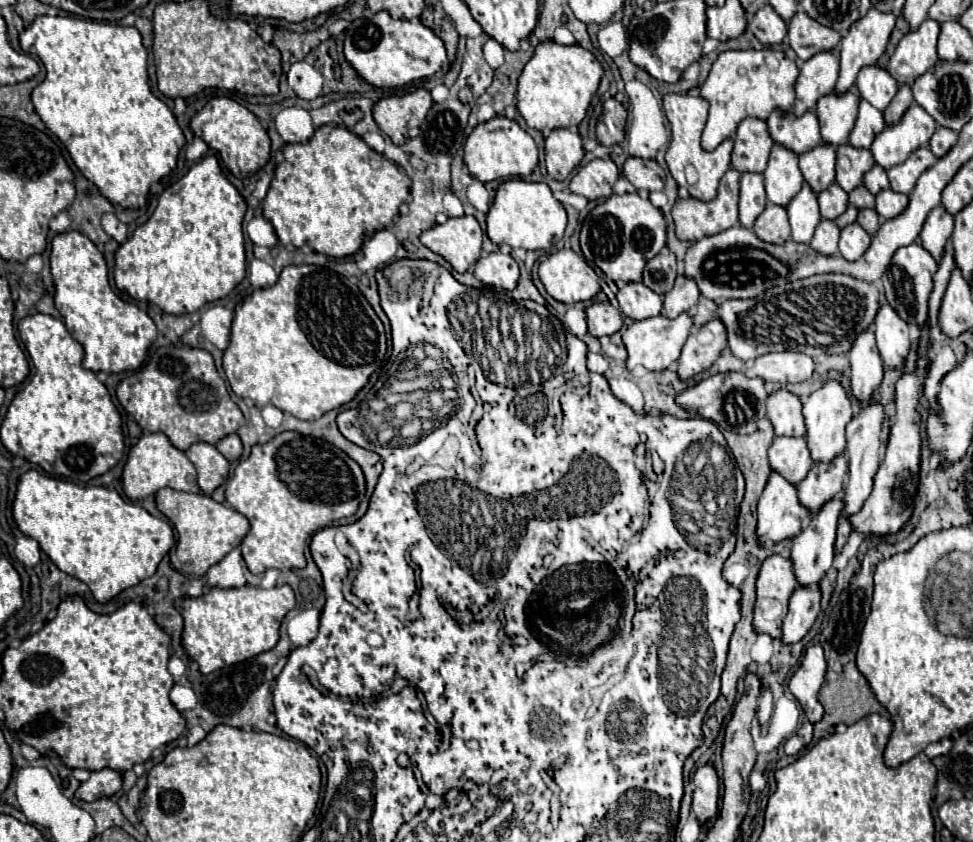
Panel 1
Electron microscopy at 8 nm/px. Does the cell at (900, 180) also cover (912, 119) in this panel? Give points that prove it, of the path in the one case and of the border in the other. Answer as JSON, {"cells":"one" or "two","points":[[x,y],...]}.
{"cells":"two","points":[[887,171],[893,166],[905,162],[911,155],[911,152],[914,152],[917,148],[928,147]]}

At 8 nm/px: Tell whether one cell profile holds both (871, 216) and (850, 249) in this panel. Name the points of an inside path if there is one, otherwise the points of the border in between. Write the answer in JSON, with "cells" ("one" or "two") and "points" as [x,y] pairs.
{"cells":"two","points":[[857,221],[857,224],[872,237]]}

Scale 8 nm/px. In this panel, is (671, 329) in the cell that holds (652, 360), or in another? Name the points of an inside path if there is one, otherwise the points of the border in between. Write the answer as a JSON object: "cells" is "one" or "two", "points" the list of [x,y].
{"cells":"one","points":[[664,347]]}

